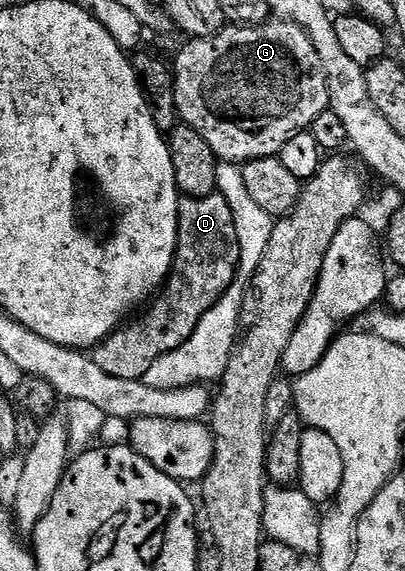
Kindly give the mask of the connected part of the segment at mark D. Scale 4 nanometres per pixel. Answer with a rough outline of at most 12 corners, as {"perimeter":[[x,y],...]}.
{"perimeter":[[181,197],[168,279],[91,347],[106,376],[138,382],[190,340],[239,263],[234,212]]}

